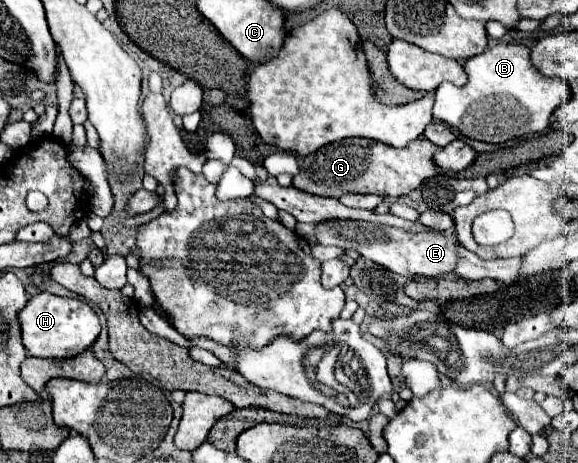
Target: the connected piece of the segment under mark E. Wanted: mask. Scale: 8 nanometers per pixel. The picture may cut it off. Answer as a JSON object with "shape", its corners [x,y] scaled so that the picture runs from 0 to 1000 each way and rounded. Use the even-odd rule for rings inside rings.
{"shape":[[[578,473],[547,482],[547,521],[554,529],[581,529],[592,538],[612,538],[630,555],[640,559],[689,594],[702,598],[761,598],[779,594],[789,581],[789,529],[792,516],[779,499],[730,499],[713,503],[699,495],[685,495],[675,486],[640,482],[640,477],[612,477],[612,473]]]}

